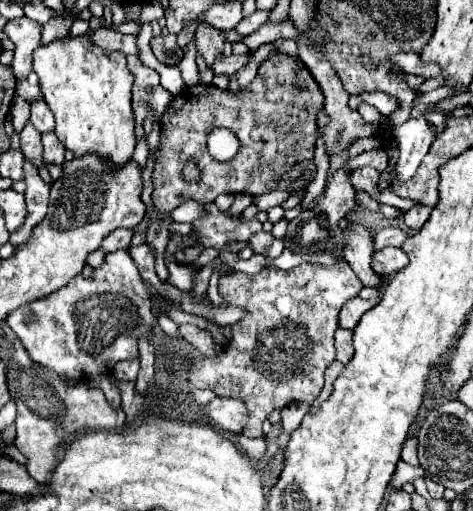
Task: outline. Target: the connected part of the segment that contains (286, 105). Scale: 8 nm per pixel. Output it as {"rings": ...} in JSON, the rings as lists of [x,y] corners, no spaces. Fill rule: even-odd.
{"rings":[[[272,52],[258,70],[256,80],[252,80],[236,94],[230,90],[218,90],[212,84],[196,84],[184,88],[158,120],[162,134],[156,166],[152,172],[154,206],[160,212],[172,212],[188,198],[200,204],[208,204],[214,202],[220,194],[248,192],[252,196],[260,196],[276,188],[286,190],[288,184],[282,182],[280,176],[304,160],[308,162],[306,174],[314,174],[314,144],[318,136],[316,116],[320,108],[324,108],[324,96],[312,74],[302,66],[302,62],[278,52]],[[280,82],[282,86],[278,86]],[[240,114],[252,114],[252,118],[250,122],[242,120],[238,128]],[[216,126],[232,130],[240,140],[238,154],[224,164],[216,162],[206,146],[206,136]],[[188,160],[196,162],[200,170],[198,182],[188,182],[182,174]]]}

